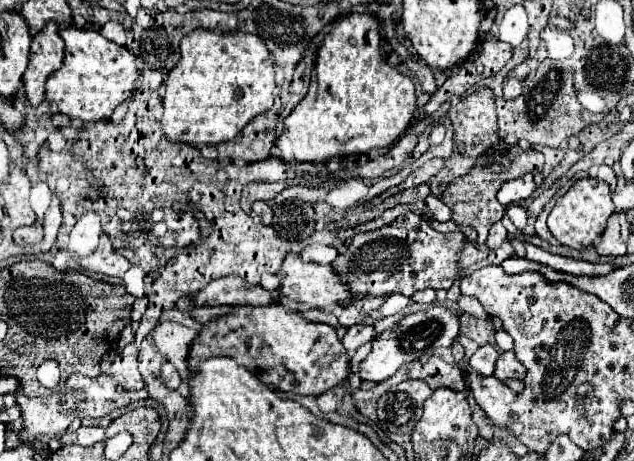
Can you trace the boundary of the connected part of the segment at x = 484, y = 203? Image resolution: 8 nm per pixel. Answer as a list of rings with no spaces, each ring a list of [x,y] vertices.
[[[499,142],[497,146],[489,148],[485,154],[479,156],[477,166],[467,174],[457,180],[453,180],[451,188],[441,196],[441,202],[445,202],[449,208],[453,208],[453,222],[461,226],[471,226],[477,230],[477,244],[485,244],[489,228],[503,218],[505,208],[499,206],[495,194],[499,186],[507,180],[521,178],[525,174],[539,174],[543,170],[543,154],[535,150],[523,150],[519,146],[509,146],[505,142]]]

